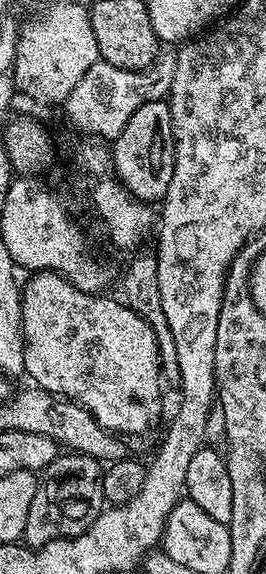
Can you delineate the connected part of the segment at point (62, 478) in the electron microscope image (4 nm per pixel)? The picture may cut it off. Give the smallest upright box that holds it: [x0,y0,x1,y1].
[23,454,105,548]

